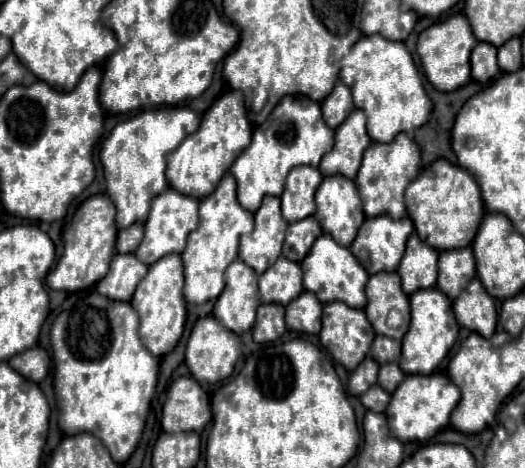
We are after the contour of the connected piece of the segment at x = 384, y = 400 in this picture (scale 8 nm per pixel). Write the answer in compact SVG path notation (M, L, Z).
M372 385L362 397L360 397L362 405L374 413L384 413L390 401L390 393L386 393L380 385Z

